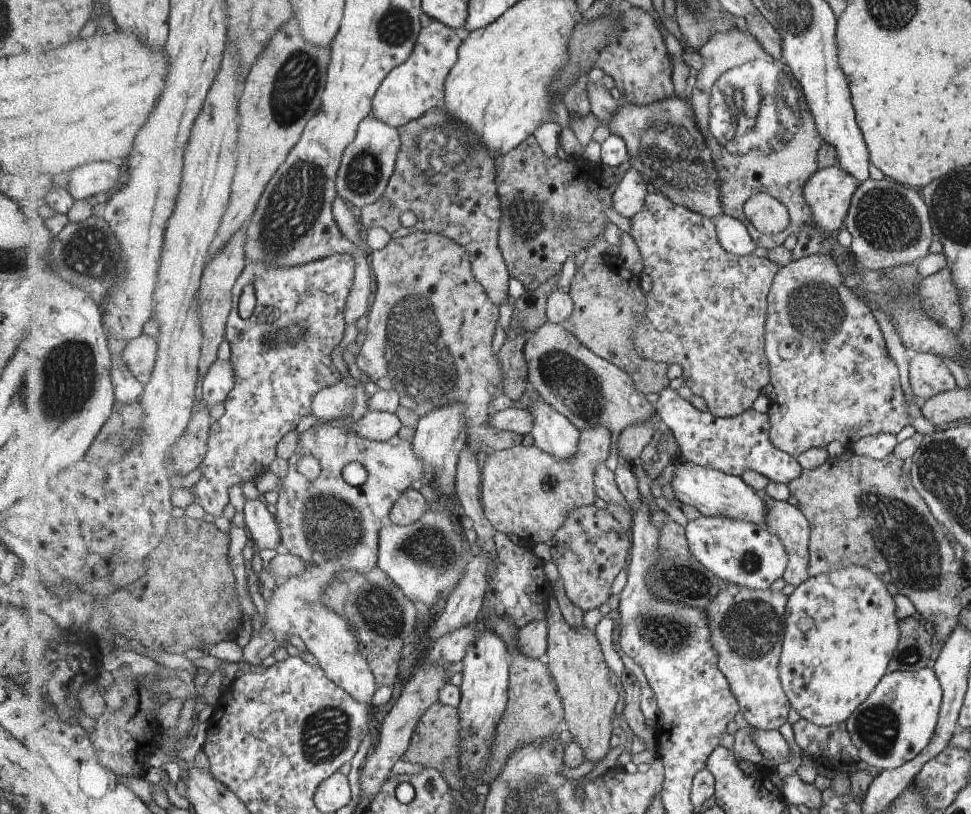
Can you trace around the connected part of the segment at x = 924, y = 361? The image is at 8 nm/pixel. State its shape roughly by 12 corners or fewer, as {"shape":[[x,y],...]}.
{"shape":[[917,352],[908,362],[912,394],[927,400],[955,389],[947,366]]}

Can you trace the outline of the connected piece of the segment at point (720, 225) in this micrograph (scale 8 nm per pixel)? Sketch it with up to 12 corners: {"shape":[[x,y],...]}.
{"shape":[[723,211],[715,217],[721,244],[742,257],[754,254],[747,226]]}

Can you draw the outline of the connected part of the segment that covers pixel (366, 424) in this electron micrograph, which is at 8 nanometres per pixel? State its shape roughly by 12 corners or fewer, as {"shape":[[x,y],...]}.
{"shape":[[369,411],[352,430],[372,441],[388,441],[403,428],[389,411]]}

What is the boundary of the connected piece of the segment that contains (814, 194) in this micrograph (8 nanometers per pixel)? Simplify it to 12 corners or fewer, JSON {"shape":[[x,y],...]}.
{"shape":[[839,164],[804,188],[815,224],[843,228],[860,183]]}

